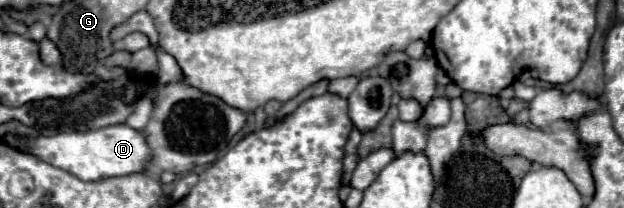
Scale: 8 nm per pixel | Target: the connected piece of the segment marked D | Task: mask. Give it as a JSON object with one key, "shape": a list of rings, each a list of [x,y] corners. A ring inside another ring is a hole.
{"shape":[[[126,124],[108,126],[90,132],[62,132],[56,136],[40,136],[38,140],[28,142],[24,146],[40,160],[56,168],[62,168],[80,180],[92,180],[92,182],[144,172],[148,164],[148,142],[144,142],[144,134],[140,134],[140,130],[134,130]]]}

